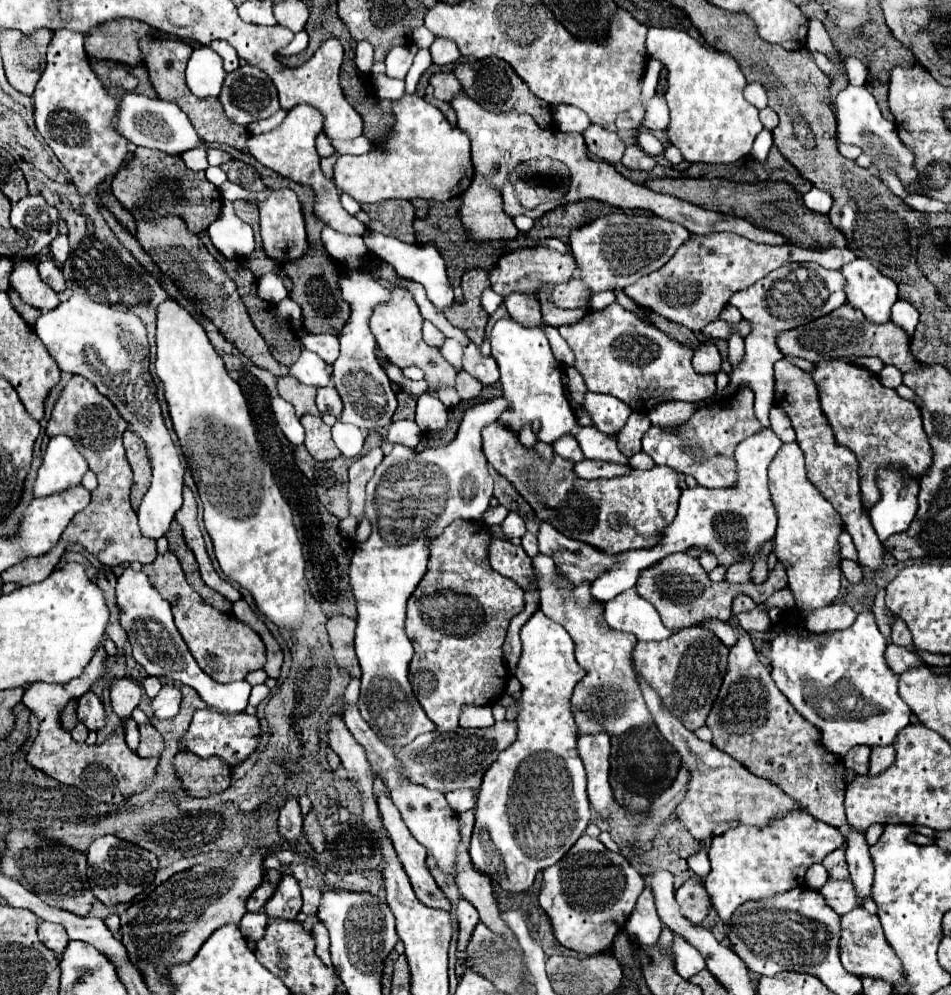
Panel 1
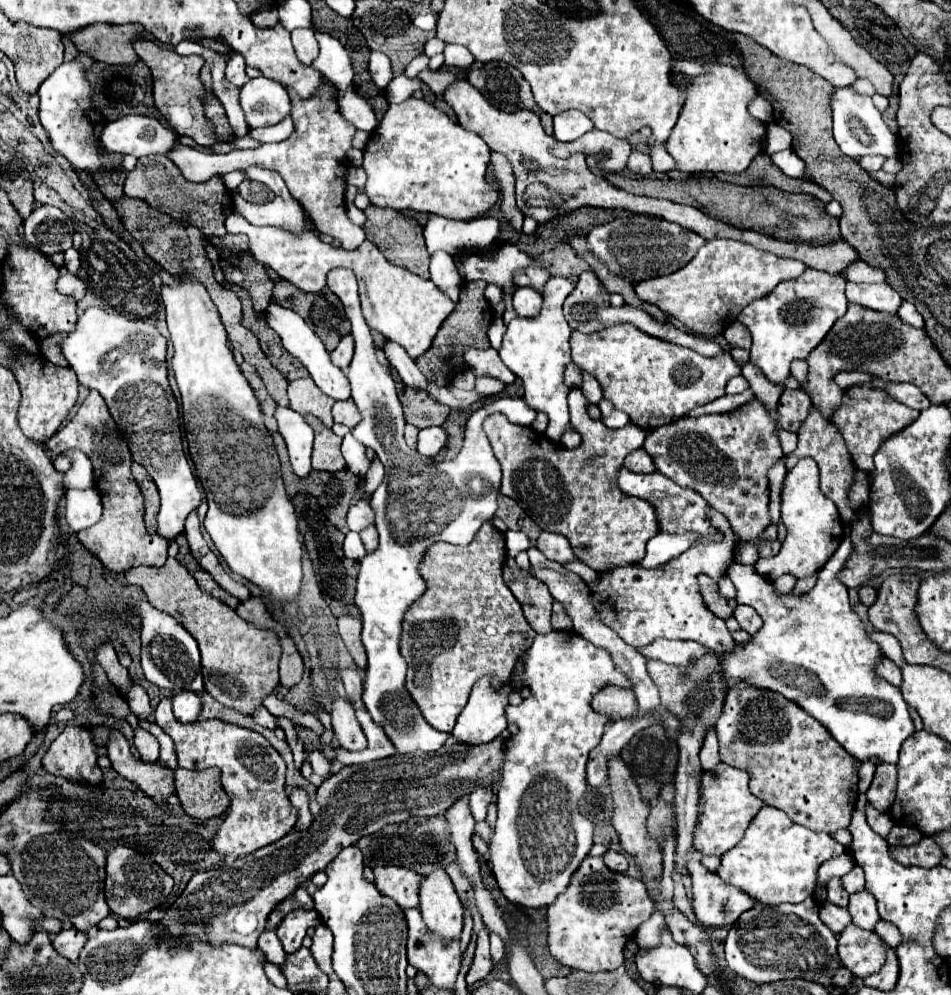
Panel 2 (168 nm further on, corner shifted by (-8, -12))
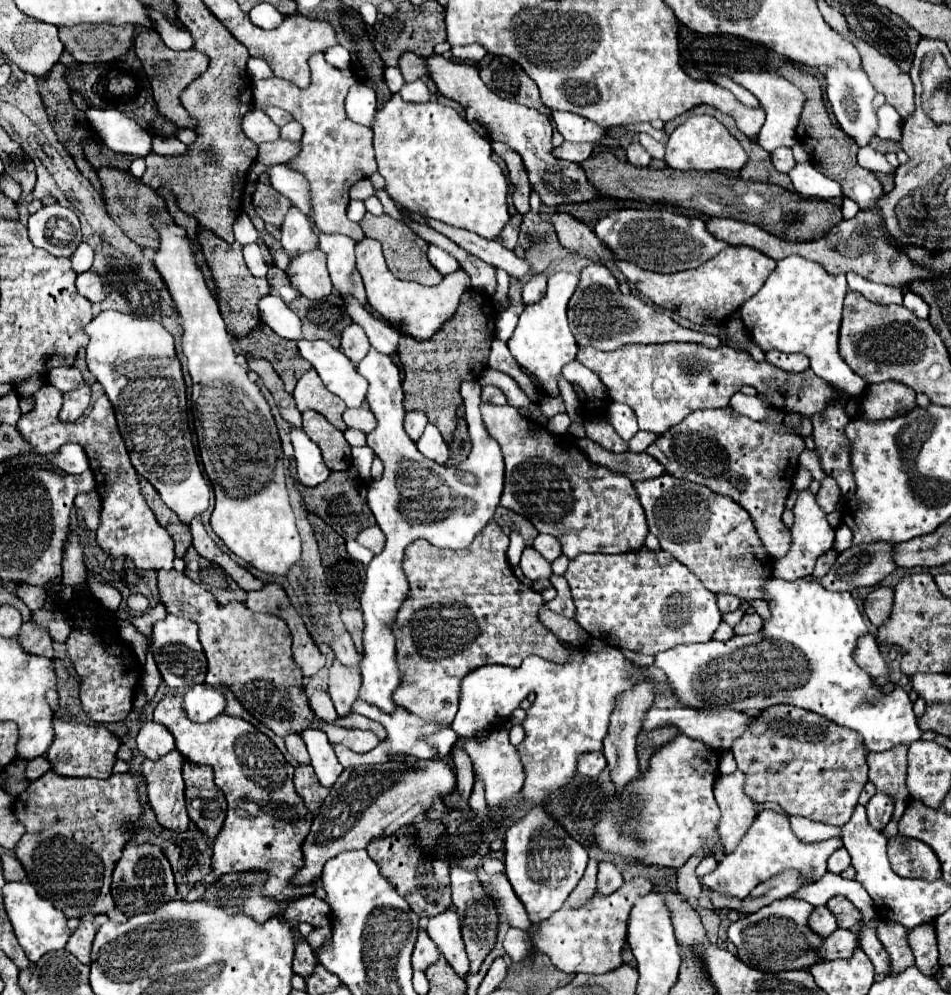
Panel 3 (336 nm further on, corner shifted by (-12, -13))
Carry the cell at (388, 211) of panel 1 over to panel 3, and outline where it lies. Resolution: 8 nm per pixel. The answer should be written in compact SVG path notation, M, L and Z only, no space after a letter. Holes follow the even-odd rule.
M365 213L363 221L361 221L361 229L365 233L365 237L373 237L377 239L381 245L383 245L383 253L385 253L385 259L387 259L387 267L391 269L391 273L395 273L399 279L405 279L405 281L417 281L421 285L437 285L443 275L429 263L427 259L427 247L429 243L423 241L409 225L405 225L403 221L399 219L393 219L391 215L383 213L383 215L371 215L371 213Z

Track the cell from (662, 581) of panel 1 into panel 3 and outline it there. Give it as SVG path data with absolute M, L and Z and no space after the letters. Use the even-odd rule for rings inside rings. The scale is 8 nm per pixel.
M719 593L717 605L719 605L721 613L729 613L729 611L735 611L741 605L741 599L735 597L735 595L729 595L729 593Z

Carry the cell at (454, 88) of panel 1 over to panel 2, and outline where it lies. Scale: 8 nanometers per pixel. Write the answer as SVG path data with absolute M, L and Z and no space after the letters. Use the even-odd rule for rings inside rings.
M425 68L419 72L417 76L421 82L425 82L433 94L443 94L443 90L455 82L455 74L449 72L449 70L431 70L431 68Z

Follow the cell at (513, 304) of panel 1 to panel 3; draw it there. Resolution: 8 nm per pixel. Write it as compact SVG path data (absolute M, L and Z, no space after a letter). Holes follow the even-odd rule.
M531 275L531 279L523 287L523 303L525 305L537 303L545 295L545 285L547 285L545 275Z

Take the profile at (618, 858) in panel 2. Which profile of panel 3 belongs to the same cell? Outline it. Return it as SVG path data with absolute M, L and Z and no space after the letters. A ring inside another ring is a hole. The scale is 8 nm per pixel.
M601 861L599 863L599 877L597 877L597 891L601 895L609 895L617 891L623 885L623 875L619 867L611 861Z

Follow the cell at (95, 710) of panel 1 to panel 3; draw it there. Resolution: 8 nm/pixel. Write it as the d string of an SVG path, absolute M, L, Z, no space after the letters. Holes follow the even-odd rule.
M171 751L159 761L145 759L141 763L141 775L147 783L149 805L155 811L157 821L173 831L189 827L181 767L183 757L179 751Z

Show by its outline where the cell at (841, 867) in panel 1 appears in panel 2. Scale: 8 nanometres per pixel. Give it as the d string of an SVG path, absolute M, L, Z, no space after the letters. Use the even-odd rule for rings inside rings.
M831 878L831 880L827 882L827 900L833 902L835 906L847 908L849 894L841 888L841 878Z

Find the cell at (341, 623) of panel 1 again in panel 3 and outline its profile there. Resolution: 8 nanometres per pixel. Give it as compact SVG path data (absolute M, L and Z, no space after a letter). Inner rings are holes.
M343 609L341 611L341 621L345 623L353 643L355 643L355 649L359 655L363 655L363 641L361 641L361 635L363 635L363 629L365 629L365 623L363 623L363 613L361 609Z

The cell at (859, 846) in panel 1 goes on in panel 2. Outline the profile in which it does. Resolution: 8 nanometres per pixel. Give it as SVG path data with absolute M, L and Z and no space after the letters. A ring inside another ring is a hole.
M865 890L851 896L851 900L849 900L849 914L853 918L853 924L859 926L859 928L863 928L863 930L873 930L875 924L879 922L877 902Z

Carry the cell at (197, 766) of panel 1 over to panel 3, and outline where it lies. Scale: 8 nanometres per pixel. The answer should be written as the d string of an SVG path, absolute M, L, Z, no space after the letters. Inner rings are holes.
M183 765L185 779L185 799L191 821L205 831L209 837L215 837L225 821L225 795L213 783L213 769L209 765Z

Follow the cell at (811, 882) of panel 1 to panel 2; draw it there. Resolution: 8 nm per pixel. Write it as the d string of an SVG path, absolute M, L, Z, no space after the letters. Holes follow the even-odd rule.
M843 854L839 858L831 858L827 860L821 868L819 868L819 880L821 882L829 882L831 878L841 878L845 876L849 870L853 868L853 860L849 858L849 854Z

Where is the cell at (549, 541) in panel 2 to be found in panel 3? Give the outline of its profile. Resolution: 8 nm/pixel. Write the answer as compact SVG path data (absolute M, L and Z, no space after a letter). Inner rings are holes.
M539 535L533 543L533 547L549 561L555 561L561 555L561 543L559 539L551 537L551 535Z

